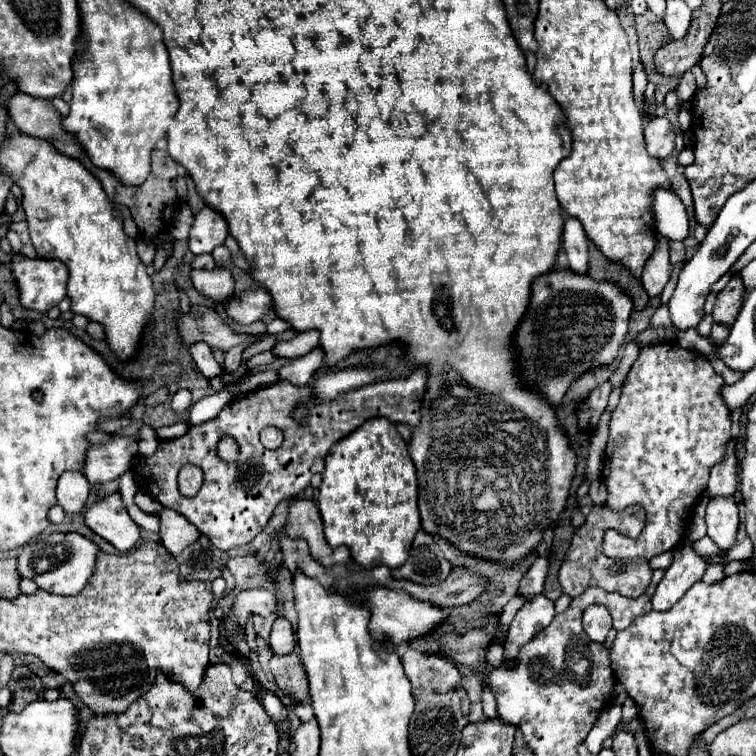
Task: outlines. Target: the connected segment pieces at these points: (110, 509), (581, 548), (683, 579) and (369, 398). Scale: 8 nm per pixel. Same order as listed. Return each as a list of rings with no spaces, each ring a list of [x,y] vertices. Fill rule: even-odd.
[[[119,492],[97,500],[87,510],[85,522],[95,534],[111,542],[119,552],[135,548],[137,540],[141,538],[141,528],[129,516]]]
[[[593,506],[585,524],[575,530],[573,540],[567,548],[565,560],[561,564],[559,584],[561,584],[563,592],[573,598],[573,596],[579,596],[589,586],[599,586],[607,592],[619,592],[619,594],[631,596],[631,598],[645,594],[645,588],[649,586],[651,574],[653,574],[647,560],[641,560],[641,558],[637,558],[637,560],[611,560],[603,554],[603,548],[601,548],[601,540],[603,540],[605,530],[613,528],[619,534],[633,538],[643,530],[643,524],[645,524],[645,514],[637,506],[625,508],[623,512],[613,512],[605,506]]]
[[[689,540],[677,546],[673,556],[673,564],[665,570],[665,576],[651,598],[653,610],[657,612],[669,610],[697,580],[701,580],[707,566],[707,562],[703,562],[703,558],[693,552]]]
[[[423,366],[413,370],[407,378],[371,384],[327,404],[309,402],[309,386],[297,388],[285,380],[257,388],[243,398],[229,402],[213,420],[191,426],[185,436],[161,442],[151,458],[139,458],[133,464],[137,486],[139,490],[147,490],[165,508],[183,514],[215,548],[231,550],[245,546],[267,526],[281,500],[297,496],[309,486],[313,474],[323,472],[323,462],[331,446],[359,428],[365,420],[385,416],[395,424],[417,428],[421,422],[421,400],[427,378],[429,370]],[[297,400],[305,400],[309,406],[307,426],[297,426],[291,420],[291,410]],[[265,426],[275,426],[283,432],[283,444],[277,450],[267,450],[261,444],[259,432]],[[223,434],[229,434],[239,442],[241,454],[235,466],[227,466],[217,458],[217,442]],[[185,464],[195,464],[203,470],[203,486],[193,498],[185,498],[177,490],[177,474]]]

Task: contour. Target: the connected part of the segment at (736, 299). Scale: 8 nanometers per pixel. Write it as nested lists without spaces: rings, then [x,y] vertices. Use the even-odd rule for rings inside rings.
[[[733,274],[729,284],[717,294],[717,300],[715,300],[715,308],[713,308],[713,320],[717,324],[723,324],[727,328],[733,326],[735,318],[737,318],[737,312],[741,310],[743,306],[743,298],[745,298],[745,286],[743,286],[743,280],[739,274]]]

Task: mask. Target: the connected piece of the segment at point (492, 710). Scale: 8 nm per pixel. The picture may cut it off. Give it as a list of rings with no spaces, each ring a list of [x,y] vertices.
[[[483,690],[483,714],[487,718],[497,718],[497,708],[495,708],[495,698],[489,690]]]

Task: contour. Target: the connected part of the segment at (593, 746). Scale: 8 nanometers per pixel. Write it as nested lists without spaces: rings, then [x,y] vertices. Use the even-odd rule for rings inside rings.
[[[611,704],[605,708],[605,712],[601,712],[601,716],[597,718],[597,724],[591,728],[589,736],[585,738],[587,750],[591,754],[599,754],[603,740],[615,734],[619,720],[621,720],[621,706],[617,706],[617,704]]]

